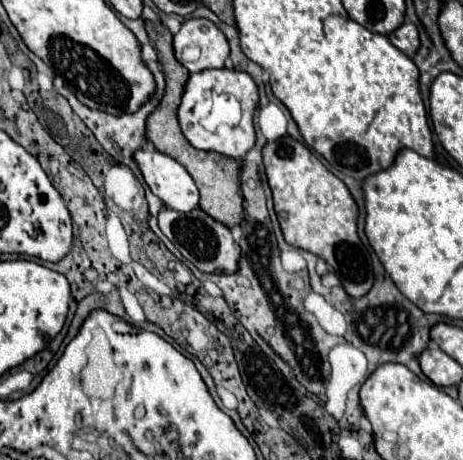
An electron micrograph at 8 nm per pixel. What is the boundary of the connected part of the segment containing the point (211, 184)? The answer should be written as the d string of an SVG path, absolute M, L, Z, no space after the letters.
M159 26L155 28L155 34L151 38L151 42L155 44L157 52L159 52L159 62L165 68L165 78L167 78L167 90L165 96L159 104L159 108L149 116L147 120L147 140L153 142L153 146L171 156L173 160L177 160L181 166L185 166L185 170L191 174L191 178L195 180L199 194L201 194L201 202L199 208L209 214L211 218L215 218L217 222L225 224L227 228L233 228L237 224L241 224L243 220L243 196L239 192L239 172L241 172L241 162L223 156L219 152L205 152L205 150L197 150L189 144L189 140L183 136L179 120L177 120L177 108L181 104L181 96L185 92L185 84L189 80L189 70L177 62L175 52L173 52L173 34L167 30L167 26Z

